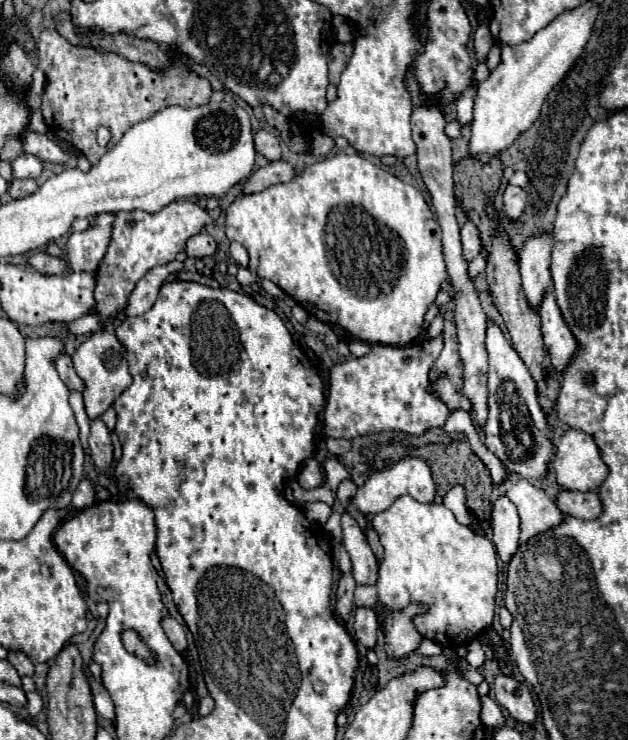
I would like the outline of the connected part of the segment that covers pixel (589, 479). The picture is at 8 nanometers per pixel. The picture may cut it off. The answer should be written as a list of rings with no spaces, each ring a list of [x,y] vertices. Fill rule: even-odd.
[[[568,430],[560,438],[552,466],[556,470],[558,484],[566,490],[598,490],[608,476],[608,466],[600,458],[592,436],[578,430]]]

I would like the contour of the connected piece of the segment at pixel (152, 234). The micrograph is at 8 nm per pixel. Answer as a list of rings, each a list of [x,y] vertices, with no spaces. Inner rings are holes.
[[[174,200],[156,214],[148,212],[118,212],[112,228],[112,242],[96,272],[96,312],[104,318],[124,312],[128,296],[136,282],[154,266],[168,264],[184,250],[190,236],[198,234],[212,218],[206,210],[190,200]]]

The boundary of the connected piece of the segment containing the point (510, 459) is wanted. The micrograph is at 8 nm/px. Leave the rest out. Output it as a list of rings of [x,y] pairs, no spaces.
[[[486,320],[486,352],[488,352],[488,424],[484,446],[496,454],[510,472],[524,478],[542,478],[548,472],[548,462],[552,456],[552,442],[546,414],[540,410],[536,398],[536,382],[528,374],[524,362],[510,346],[500,326],[494,320]]]

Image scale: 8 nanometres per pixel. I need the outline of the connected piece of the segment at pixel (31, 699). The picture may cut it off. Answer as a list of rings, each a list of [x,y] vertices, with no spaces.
[[[30,692],[28,694],[28,706],[26,708],[28,708],[28,716],[30,716],[28,722],[32,722],[38,716],[38,712],[42,710],[42,698],[40,698],[38,692]]]

